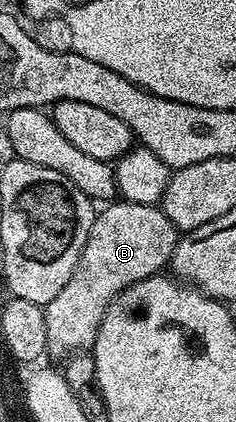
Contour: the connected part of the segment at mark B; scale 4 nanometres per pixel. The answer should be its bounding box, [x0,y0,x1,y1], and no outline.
[42,198,180,358]

